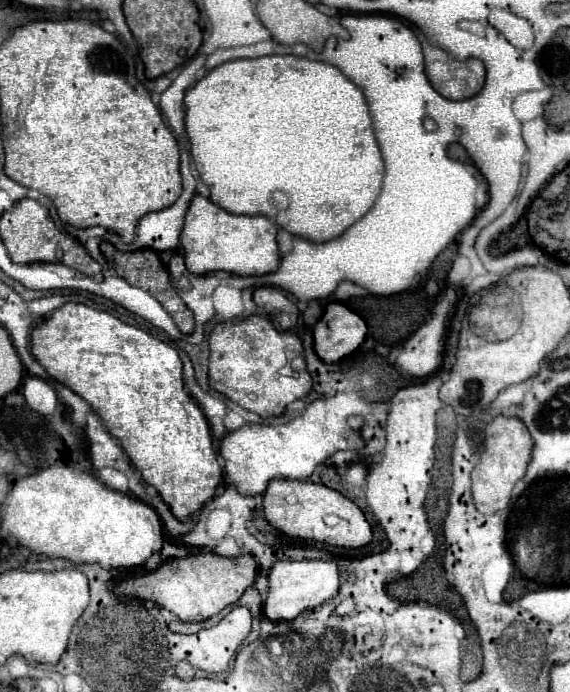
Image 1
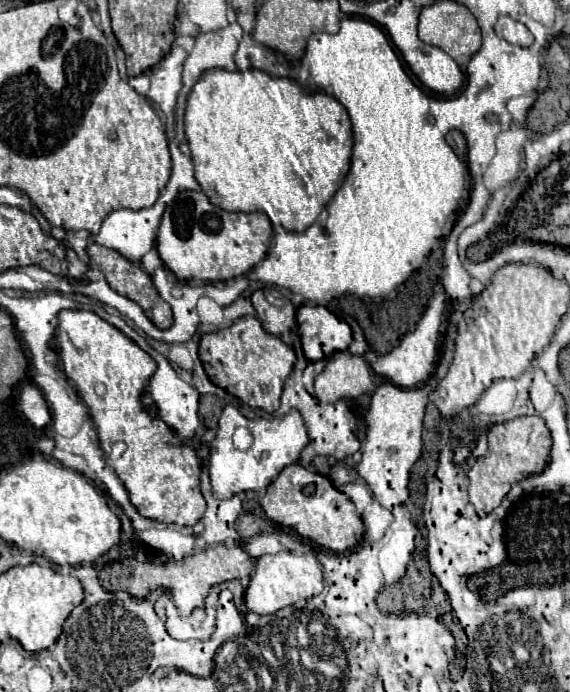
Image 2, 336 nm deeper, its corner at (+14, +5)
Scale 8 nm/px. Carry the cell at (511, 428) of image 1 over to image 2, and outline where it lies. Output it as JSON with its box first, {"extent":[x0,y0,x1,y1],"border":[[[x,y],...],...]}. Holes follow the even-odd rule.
{"extent":[468,416,552,512],"border":[[[522,416],[522,418],[508,420],[504,424],[492,426],[488,432],[486,456],[478,458],[468,472],[470,502],[482,512],[490,512],[496,506],[500,506],[502,498],[510,492],[514,484],[522,482],[524,478],[536,476],[546,468],[546,464],[550,462],[550,448],[552,448],[550,430],[544,418],[540,416]]]}

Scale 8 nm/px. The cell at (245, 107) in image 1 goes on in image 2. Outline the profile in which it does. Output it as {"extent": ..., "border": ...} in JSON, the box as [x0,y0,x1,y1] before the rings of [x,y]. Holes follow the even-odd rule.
{"extent":[186,70,352,232],"border":[[[208,70],[200,76],[196,86],[190,92],[188,106],[186,106],[186,140],[192,152],[192,162],[196,170],[196,180],[202,186],[202,192],[210,198],[212,204],[220,206],[228,212],[264,212],[268,214],[272,224],[280,224],[286,230],[292,232],[304,232],[308,226],[314,224],[322,208],[328,204],[328,200],[336,194],[340,184],[344,182],[348,170],[350,170],[350,156],[352,156],[352,124],[348,118],[346,108],[332,96],[326,96],[322,92],[304,92],[304,88],[298,82],[292,82],[288,78],[276,78],[260,70],[248,70],[248,72],[228,72],[228,70]]]}

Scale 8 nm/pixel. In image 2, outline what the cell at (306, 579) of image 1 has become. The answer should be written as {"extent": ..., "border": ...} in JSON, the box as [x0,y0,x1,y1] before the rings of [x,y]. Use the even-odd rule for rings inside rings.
{"extent":[244,550,324,614],"border":[[[282,550],[278,554],[264,554],[258,558],[244,600],[249,611],[256,614],[274,614],[284,606],[298,604],[312,596],[318,596],[322,588],[324,588],[324,576],[316,556],[298,556],[288,550]]]}

